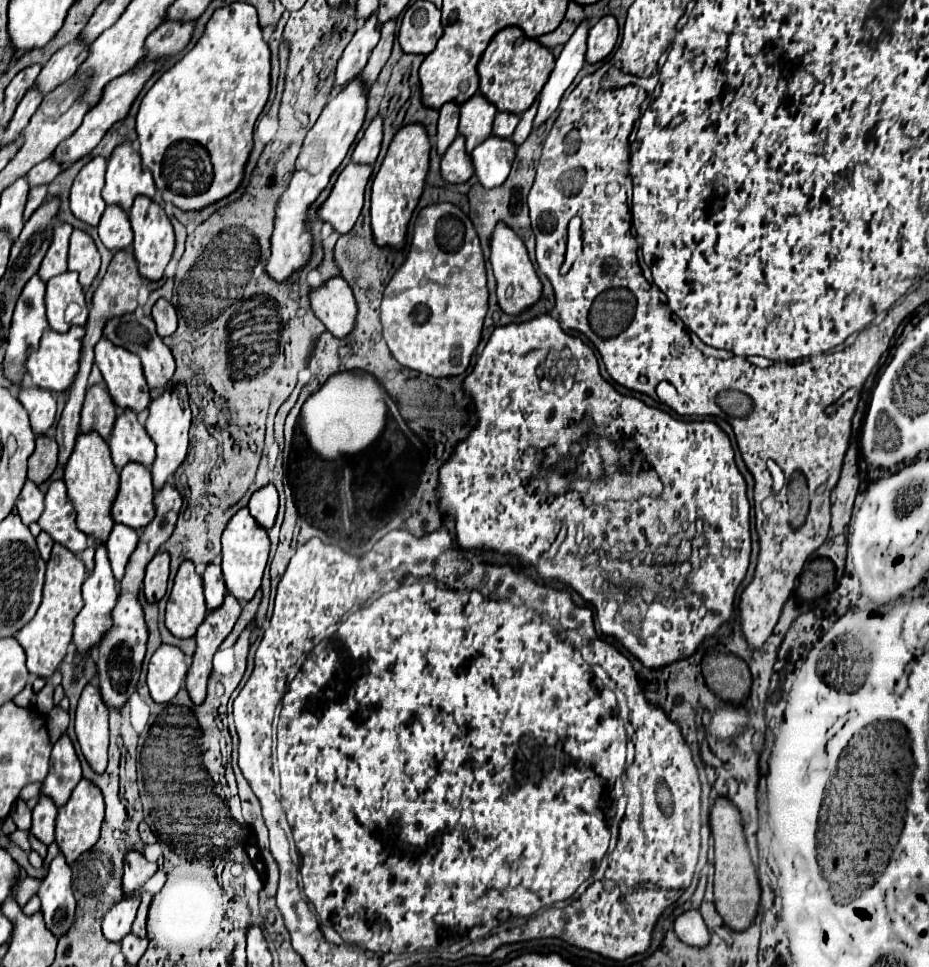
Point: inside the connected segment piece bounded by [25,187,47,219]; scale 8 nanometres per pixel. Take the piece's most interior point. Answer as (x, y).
(37, 195)

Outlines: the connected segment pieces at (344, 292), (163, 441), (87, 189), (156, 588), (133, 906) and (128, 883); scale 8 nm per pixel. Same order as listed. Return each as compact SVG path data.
M341 275L327 279L319 287L313 287L309 291L309 301L313 313L323 321L329 333L335 337L345 337L351 333L357 305L351 287Z
M167 387L165 393L149 405L149 417L145 421L145 429L147 429L149 437L153 439L153 443L157 445L157 457L151 465L155 491L161 491L165 487L165 483L169 481L169 477L183 463L183 459L187 455L187 443L189 443L189 439L187 439L189 425L191 425L191 409L189 409L185 387Z
M93 157L75 177L73 187L71 187L71 211L77 219L89 223L89 225L97 225L101 219L101 213L105 209L105 201L101 199L101 189L105 185L103 175L105 175L105 167L107 167L107 159L105 157Z
M159 551L145 569L143 591L147 601L159 601L165 595L167 579L169 579L169 553Z
M125 897L121 903L117 903L103 921L103 935L107 941L121 941L129 931L131 931L131 923L135 919L139 907L139 899L133 897Z
M129 851L125 855L125 875L123 875L123 893L133 895L137 893L157 871L157 863L147 861L141 853Z

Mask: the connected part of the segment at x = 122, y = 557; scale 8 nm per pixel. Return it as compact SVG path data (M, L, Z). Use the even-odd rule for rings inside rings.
M121 523L113 525L113 531L107 539L107 551L109 551L109 561L111 569L117 581L121 581L121 575L125 573L125 565L129 561L129 555L137 547L139 541L139 531Z

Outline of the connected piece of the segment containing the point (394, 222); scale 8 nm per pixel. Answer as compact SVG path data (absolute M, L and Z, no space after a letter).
M409 123L393 137L371 187L371 227L377 245L401 247L405 243L407 223L425 187L425 175L429 171L429 149L429 135L421 123Z

